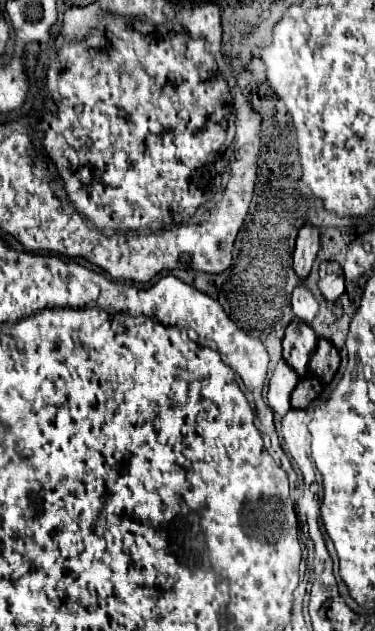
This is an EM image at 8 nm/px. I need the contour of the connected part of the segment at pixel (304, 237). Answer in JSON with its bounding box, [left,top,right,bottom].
[294,224,320,280]

